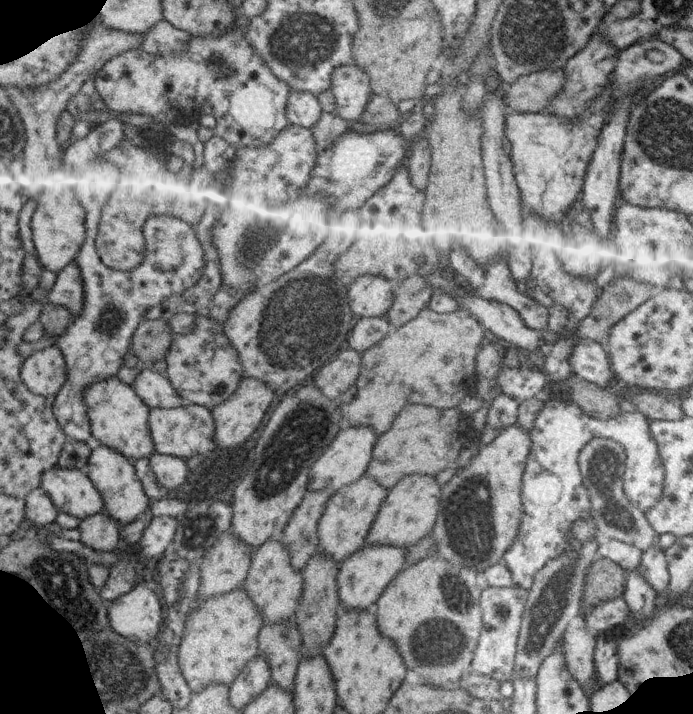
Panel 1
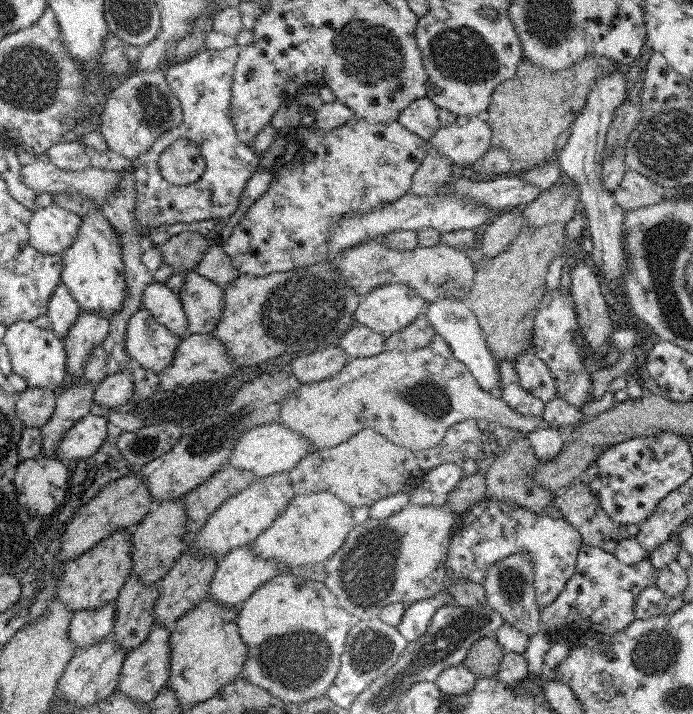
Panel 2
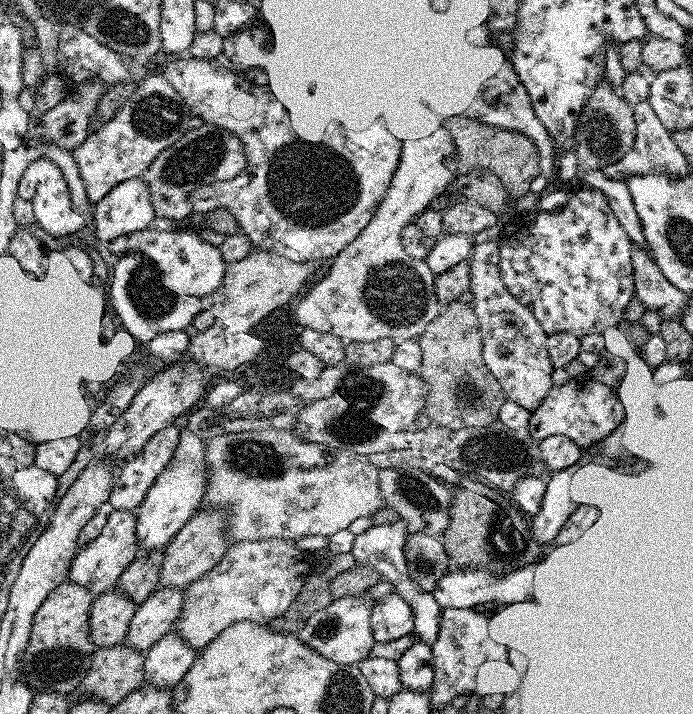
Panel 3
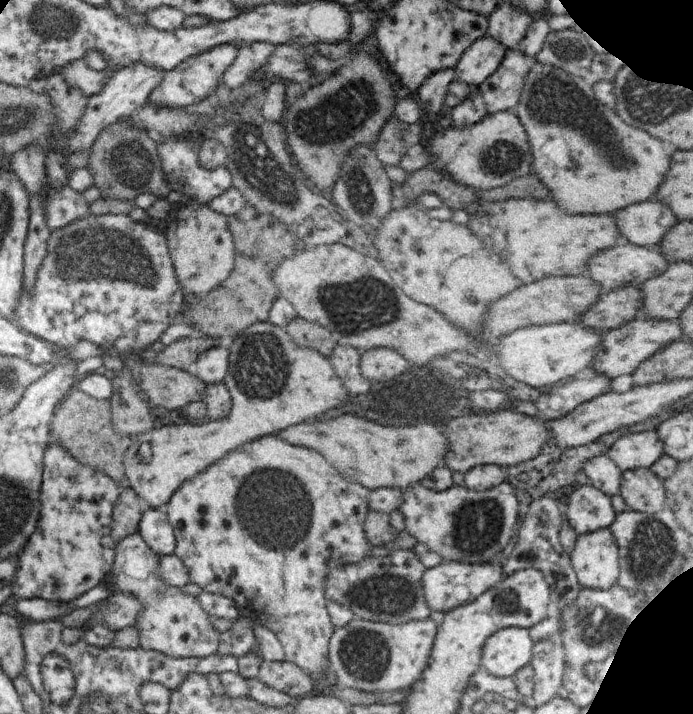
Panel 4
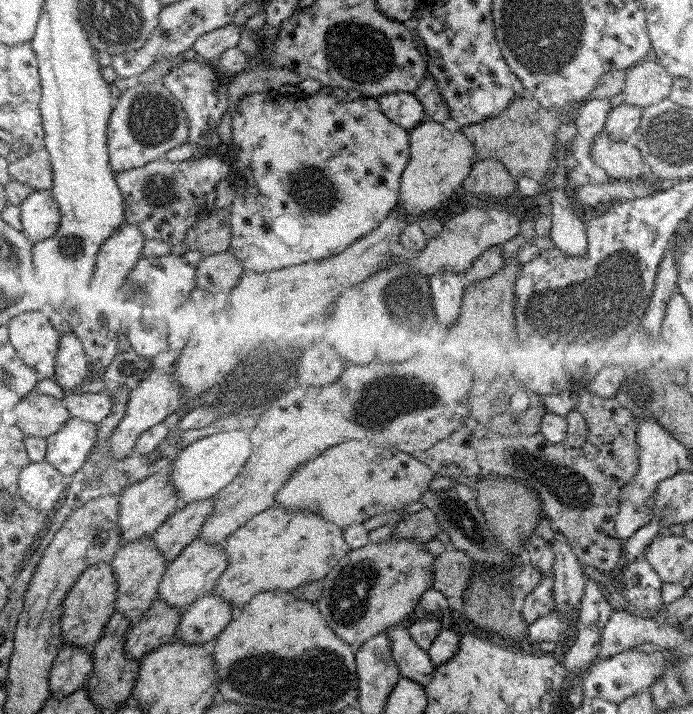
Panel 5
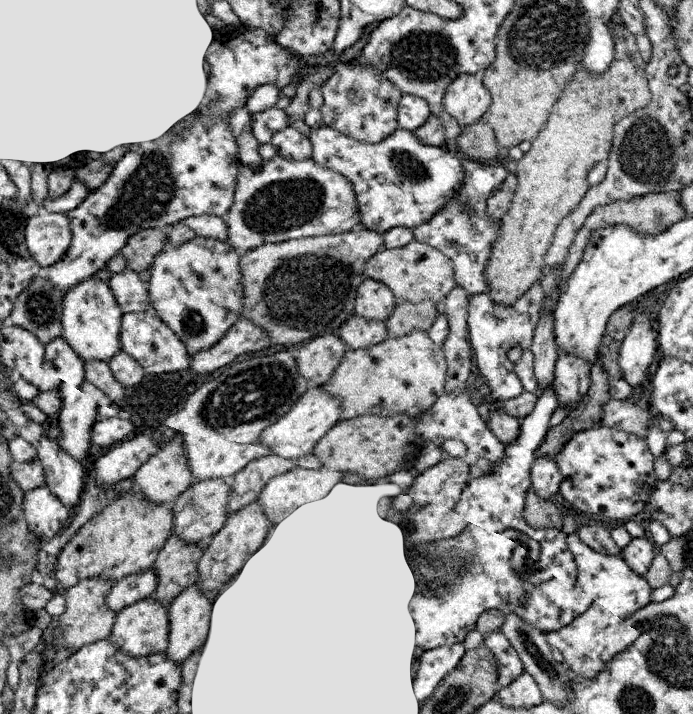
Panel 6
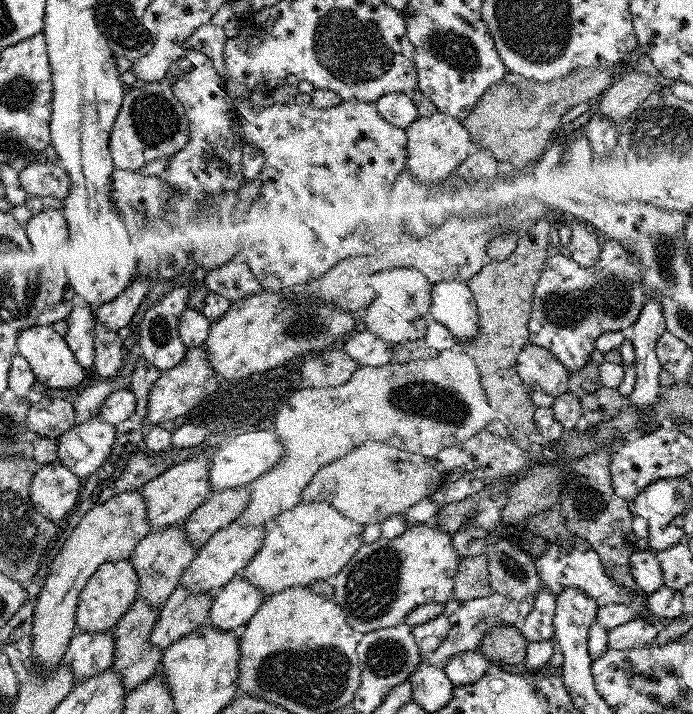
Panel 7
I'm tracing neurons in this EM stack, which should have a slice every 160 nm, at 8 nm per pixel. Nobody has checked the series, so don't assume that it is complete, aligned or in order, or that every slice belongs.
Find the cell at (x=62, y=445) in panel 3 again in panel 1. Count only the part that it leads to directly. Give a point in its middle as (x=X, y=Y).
(x=159, y=536)

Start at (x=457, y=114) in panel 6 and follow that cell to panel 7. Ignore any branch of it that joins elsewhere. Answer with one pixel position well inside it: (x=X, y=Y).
(x=437, y=144)

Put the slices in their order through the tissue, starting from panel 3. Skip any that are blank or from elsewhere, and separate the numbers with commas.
3, 4, 5, 7, 2, 1, 6

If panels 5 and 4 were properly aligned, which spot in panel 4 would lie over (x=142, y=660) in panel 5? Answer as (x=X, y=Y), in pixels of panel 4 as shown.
(x=692, y=230)

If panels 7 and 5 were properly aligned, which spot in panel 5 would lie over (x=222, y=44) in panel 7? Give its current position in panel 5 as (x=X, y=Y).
(x=231, y=49)

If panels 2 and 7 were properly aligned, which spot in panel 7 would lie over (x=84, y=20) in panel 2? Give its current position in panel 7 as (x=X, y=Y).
(x=83, y=28)

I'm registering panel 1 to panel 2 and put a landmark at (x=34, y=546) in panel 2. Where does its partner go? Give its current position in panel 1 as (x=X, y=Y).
(x=156, y=663)

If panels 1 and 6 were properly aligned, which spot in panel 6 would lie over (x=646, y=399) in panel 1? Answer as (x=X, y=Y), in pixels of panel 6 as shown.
(x=579, y=515)

